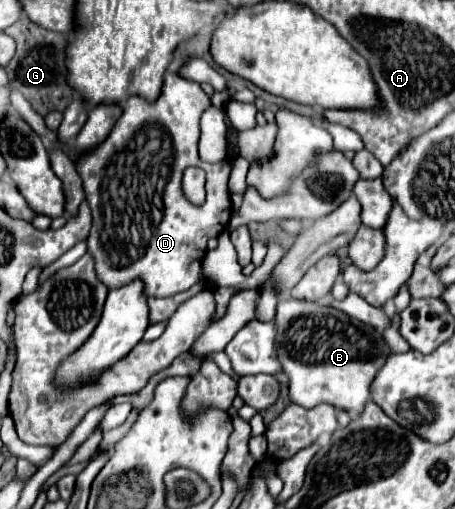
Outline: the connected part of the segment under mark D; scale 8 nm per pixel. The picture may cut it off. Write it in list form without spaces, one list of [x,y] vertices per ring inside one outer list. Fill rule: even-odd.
[[[165,74],[165,84],[163,84],[163,94],[161,94],[161,100],[153,102],[153,104],[147,104],[143,102],[143,98],[129,98],[129,102],[125,104],[123,108],[123,114],[121,118],[115,122],[109,138],[99,144],[93,152],[89,154],[83,154],[79,160],[77,160],[77,172],[83,180],[83,188],[85,188],[85,200],[91,208],[91,216],[93,216],[93,226],[91,226],[91,232],[87,236],[87,252],[93,256],[95,260],[95,272],[97,272],[97,278],[109,288],[121,288],[125,284],[131,284],[133,280],[141,280],[143,282],[143,294],[145,296],[155,296],[155,298],[165,298],[165,296],[173,296],[177,292],[183,292],[187,290],[189,286],[193,286],[197,280],[199,280],[199,274],[201,274],[201,262],[203,262],[203,256],[207,252],[207,240],[209,238],[215,238],[219,236],[227,222],[229,222],[229,214],[231,214],[231,202],[229,202],[229,190],[227,190],[227,180],[229,180],[229,160],[225,162],[219,162],[219,164],[209,164],[209,162],[203,162],[199,158],[199,152],[197,152],[197,144],[199,144],[200,138],[200,118],[201,114],[211,106],[211,100],[209,96],[201,90],[201,86],[189,78],[183,78],[179,74]],[[187,166],[199,166],[207,172],[207,200],[201,208],[195,208],[193,204],[189,204],[183,194],[181,194],[181,174]]]

